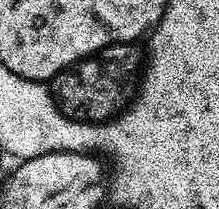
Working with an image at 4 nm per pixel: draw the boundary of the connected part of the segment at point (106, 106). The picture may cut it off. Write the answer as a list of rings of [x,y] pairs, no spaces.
[[[136,42],[110,43],[96,55],[87,55],[70,67],[64,67],[51,83],[60,110],[69,118],[90,125],[108,121],[124,111],[133,102],[143,74],[143,51],[137,46]]]

